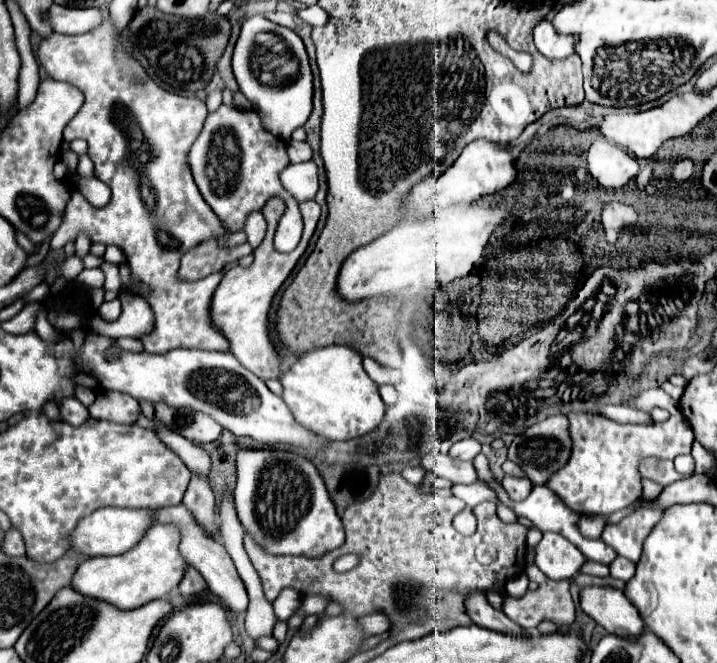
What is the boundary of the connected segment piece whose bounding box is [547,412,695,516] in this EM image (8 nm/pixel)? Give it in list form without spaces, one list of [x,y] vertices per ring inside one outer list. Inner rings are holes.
[[[571,412],[573,452],[571,460],[553,480],[549,488],[577,514],[611,514],[627,508],[641,494],[641,478],[637,476],[637,460],[645,456],[659,456],[673,460],[679,454],[689,454],[693,446],[693,432],[681,414],[673,414],[665,422],[651,424],[617,424],[599,414]]]

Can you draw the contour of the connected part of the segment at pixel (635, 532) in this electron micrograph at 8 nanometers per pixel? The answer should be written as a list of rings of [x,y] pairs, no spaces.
[[[643,506],[625,516],[617,524],[607,524],[601,540],[613,546],[619,556],[625,556],[633,564],[641,558],[641,548],[653,526],[661,520],[665,508],[659,506]]]

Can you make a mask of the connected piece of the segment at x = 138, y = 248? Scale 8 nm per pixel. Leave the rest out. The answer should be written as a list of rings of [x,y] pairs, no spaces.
[[[107,4],[101,6],[101,12],[105,12],[107,16],[101,28],[95,28],[93,32],[81,36],[53,34],[41,42],[37,52],[39,62],[45,66],[51,78],[69,82],[85,94],[85,104],[65,126],[63,138],[67,142],[75,138],[87,140],[89,144],[87,152],[95,166],[93,174],[95,178],[99,178],[111,188],[111,202],[103,208],[91,206],[79,191],[74,191],[66,206],[61,228],[51,240],[51,248],[61,250],[67,242],[75,242],[75,234],[81,232],[87,234],[91,242],[117,246],[123,250],[123,254],[127,256],[133,282],[143,284],[150,289],[149,294],[144,298],[155,312],[155,328],[153,332],[141,336],[141,342],[147,352],[165,354],[173,348],[201,348],[201,350],[229,352],[229,340],[211,322],[211,298],[224,275],[223,272],[196,281],[196,285],[184,283],[177,278],[179,260],[185,250],[197,246],[201,240],[207,240],[217,234],[225,234],[225,228],[221,228],[221,222],[213,216],[213,210],[205,204],[203,196],[199,194],[187,164],[187,152],[203,128],[203,122],[207,118],[207,108],[195,96],[185,98],[159,88],[147,76],[143,66],[121,48],[119,40],[115,38]]]

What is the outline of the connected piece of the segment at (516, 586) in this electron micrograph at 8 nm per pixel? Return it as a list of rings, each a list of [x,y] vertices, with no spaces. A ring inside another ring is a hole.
[[[525,573],[515,576],[511,580],[508,580],[505,584],[505,590],[510,596],[514,598],[520,598],[527,592],[529,585],[529,580]]]

